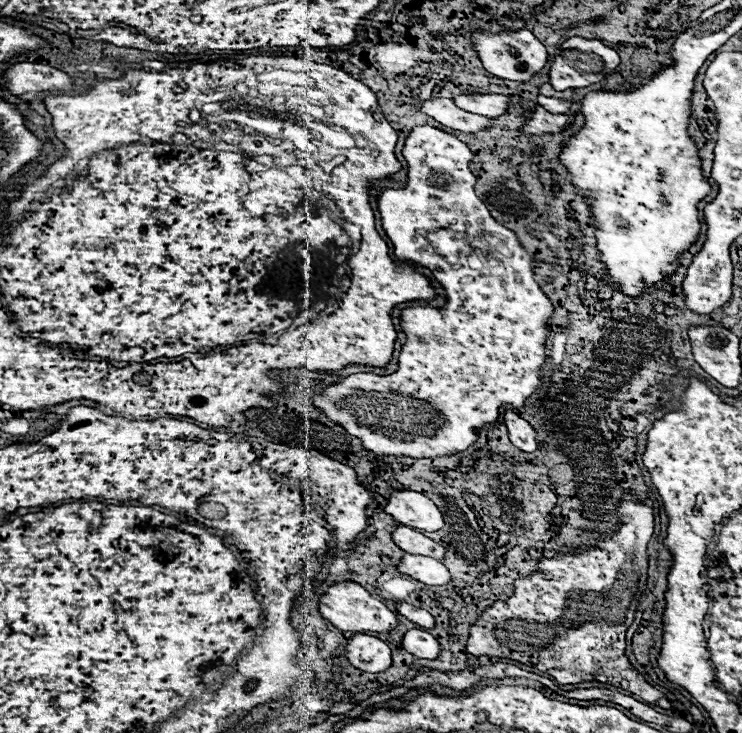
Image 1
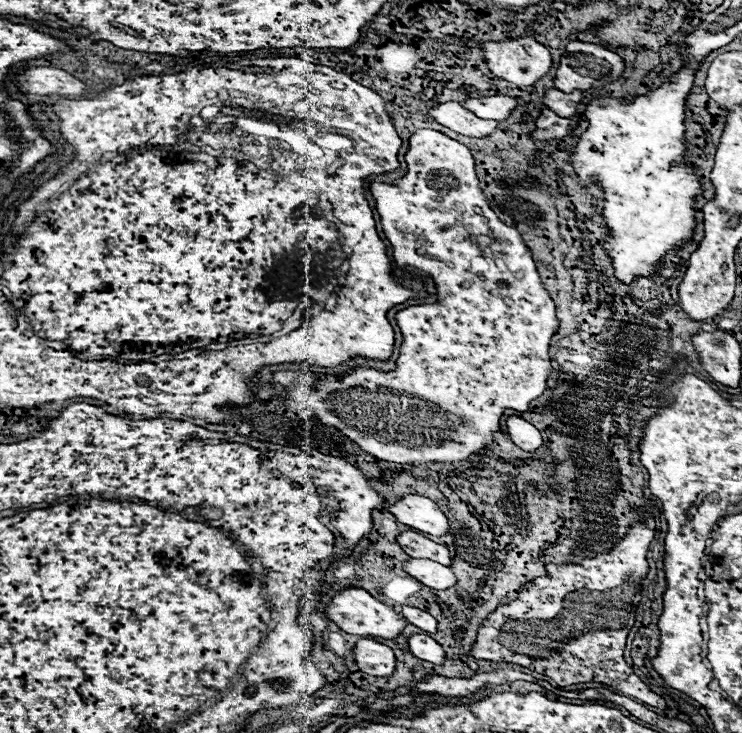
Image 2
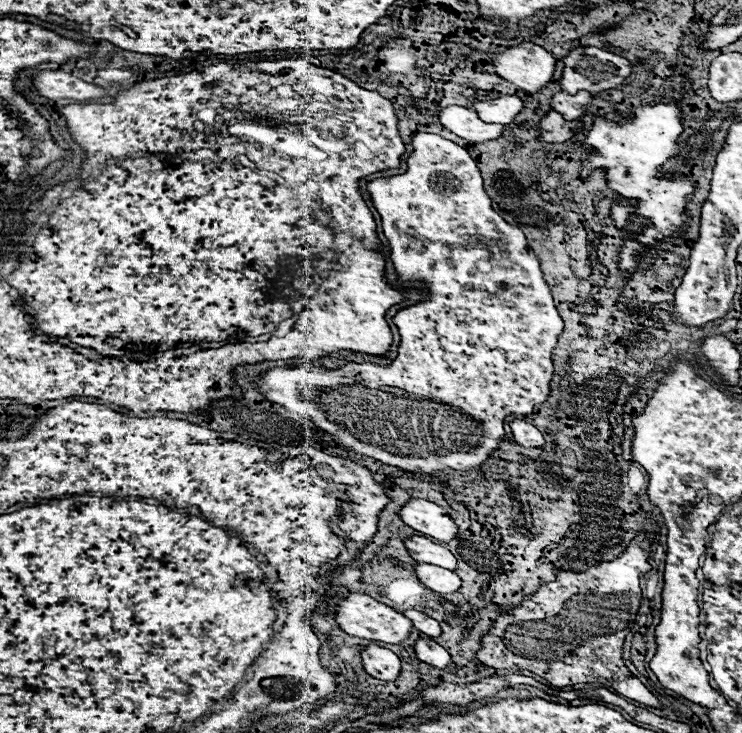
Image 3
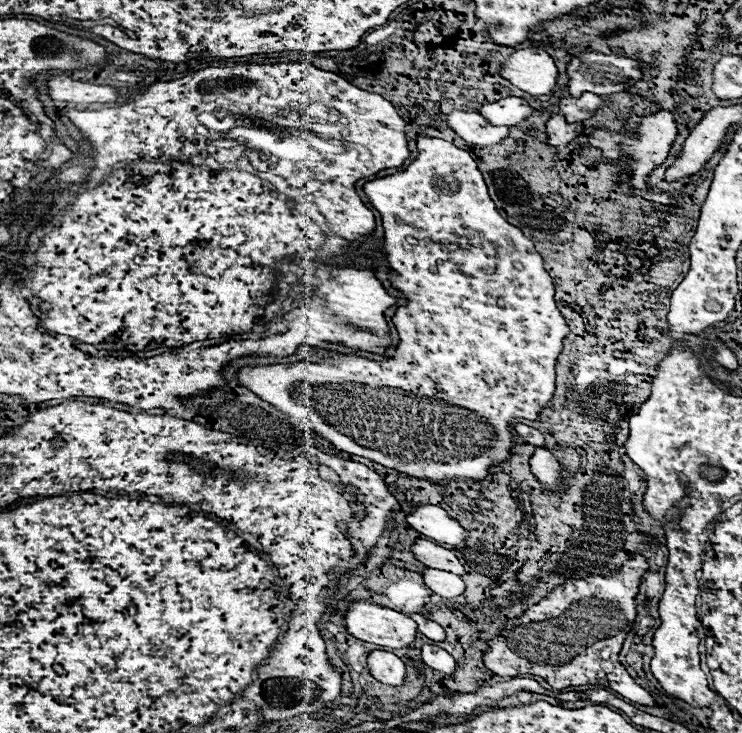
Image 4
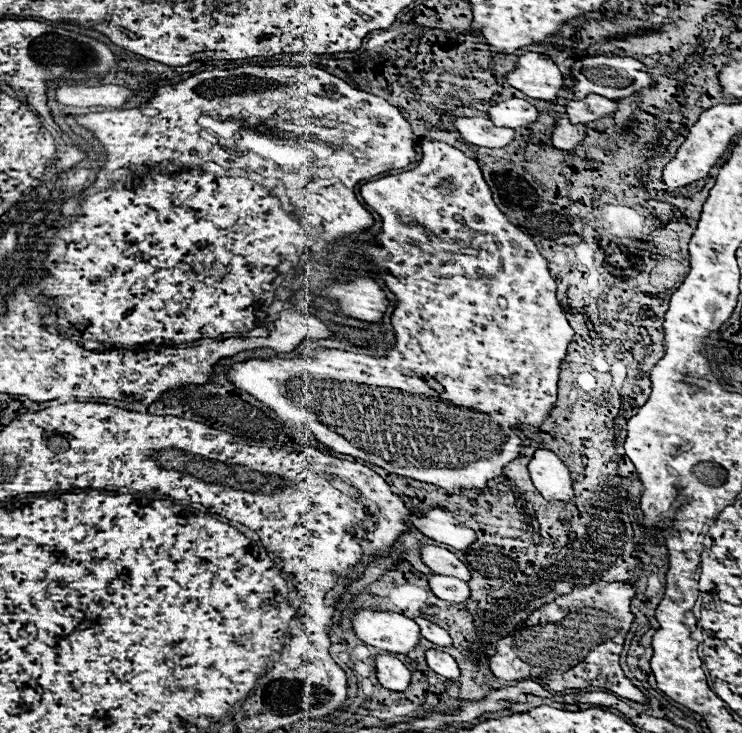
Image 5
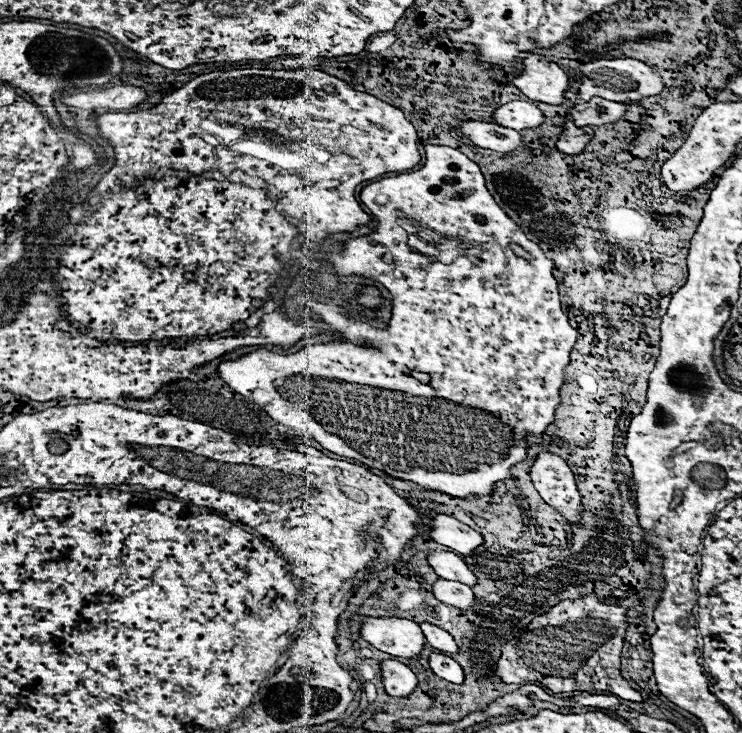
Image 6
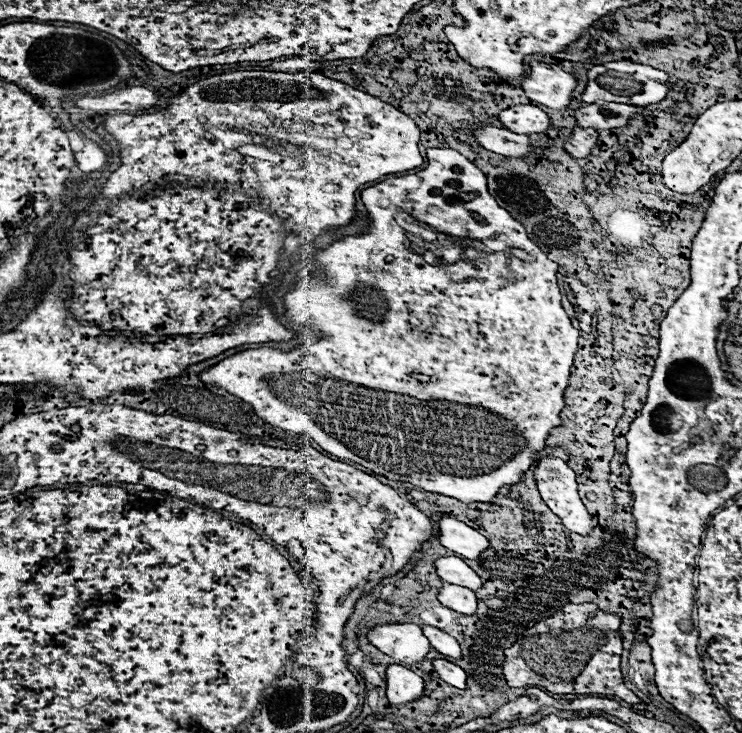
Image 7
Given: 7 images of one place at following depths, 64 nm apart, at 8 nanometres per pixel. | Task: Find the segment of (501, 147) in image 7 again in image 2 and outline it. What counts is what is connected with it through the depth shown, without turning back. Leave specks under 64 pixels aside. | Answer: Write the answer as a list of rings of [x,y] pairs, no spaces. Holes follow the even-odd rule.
[[[444,102],[444,104],[436,104],[430,108],[428,112],[436,122],[440,122],[442,126],[464,134],[464,136],[472,136],[472,138],[482,138],[488,136],[496,130],[498,122],[496,120],[480,120],[478,116],[474,116],[470,110],[462,108],[458,102]]]

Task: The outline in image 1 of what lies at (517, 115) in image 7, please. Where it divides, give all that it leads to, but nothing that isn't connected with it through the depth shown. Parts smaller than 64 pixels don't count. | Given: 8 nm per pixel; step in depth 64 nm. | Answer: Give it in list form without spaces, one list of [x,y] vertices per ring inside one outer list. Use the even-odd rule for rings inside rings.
[[[460,94],[454,96],[454,102],[466,112],[474,112],[488,118],[498,118],[506,112],[508,106],[508,98],[502,94]]]

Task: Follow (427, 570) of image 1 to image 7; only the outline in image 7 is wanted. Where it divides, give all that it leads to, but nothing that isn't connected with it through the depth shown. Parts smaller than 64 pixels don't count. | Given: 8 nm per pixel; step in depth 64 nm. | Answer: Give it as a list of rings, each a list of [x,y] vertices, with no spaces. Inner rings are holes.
[[[444,582],[438,592],[438,600],[444,606],[448,606],[460,614],[466,614],[466,616],[476,612],[476,594],[470,588],[464,588],[458,584]]]

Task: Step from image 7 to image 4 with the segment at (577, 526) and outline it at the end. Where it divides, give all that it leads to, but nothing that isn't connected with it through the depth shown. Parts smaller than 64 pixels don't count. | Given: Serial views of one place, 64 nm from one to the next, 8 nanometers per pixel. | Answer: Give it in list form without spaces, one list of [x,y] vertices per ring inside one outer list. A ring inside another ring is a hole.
[[[536,448],[534,456],[530,458],[530,468],[532,468],[532,474],[538,478],[538,482],[542,482],[548,490],[554,490],[560,486],[562,468],[546,448]]]

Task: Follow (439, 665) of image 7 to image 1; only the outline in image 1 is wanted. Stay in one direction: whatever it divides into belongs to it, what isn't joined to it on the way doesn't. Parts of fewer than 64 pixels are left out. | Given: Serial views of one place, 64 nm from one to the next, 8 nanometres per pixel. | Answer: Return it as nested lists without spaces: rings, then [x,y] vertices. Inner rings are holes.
[[[422,628],[408,630],[402,638],[402,646],[416,658],[428,658],[428,660],[436,660],[440,652],[438,642],[430,636],[428,630],[422,630]]]

